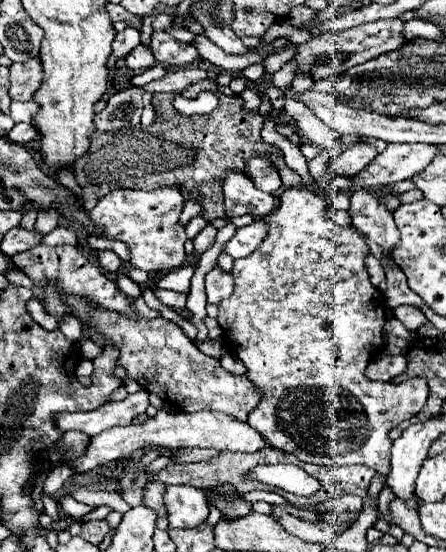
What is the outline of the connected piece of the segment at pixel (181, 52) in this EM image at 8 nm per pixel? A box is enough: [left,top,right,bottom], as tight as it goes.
[151,31,199,67]

